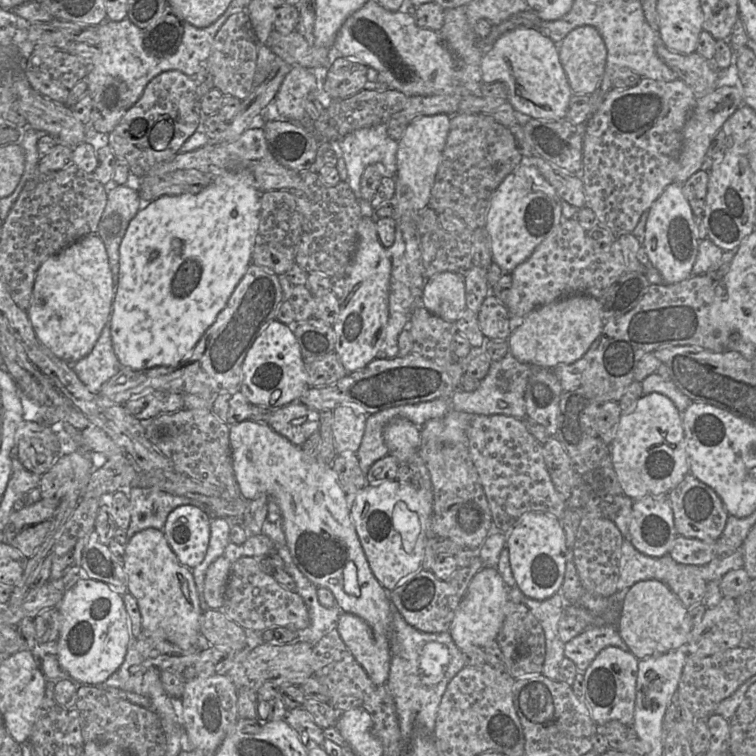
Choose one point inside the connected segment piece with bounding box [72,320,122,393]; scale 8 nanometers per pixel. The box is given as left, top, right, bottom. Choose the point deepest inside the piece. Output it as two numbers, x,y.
97,367

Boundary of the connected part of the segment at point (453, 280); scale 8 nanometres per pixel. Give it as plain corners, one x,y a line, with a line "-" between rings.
441,272
425,282
421,303
446,321
455,322
466,309
464,278
455,272

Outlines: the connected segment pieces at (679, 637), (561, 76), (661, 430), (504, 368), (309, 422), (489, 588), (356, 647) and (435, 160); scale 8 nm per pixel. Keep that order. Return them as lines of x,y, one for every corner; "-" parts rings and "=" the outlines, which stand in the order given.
639,581
625,592
617,630
630,651
640,660
683,649
692,631
688,608
662,581
=
518,26
502,34
483,54
482,82
501,81
508,87
508,98
515,111
536,119
561,120
567,118
573,94
559,57
559,43
555,43
534,26
=
642,395
631,412
622,414
610,445
611,458
624,495
633,500
664,497
690,473
682,413
665,395
=
510,352
501,360
499,361
492,361
489,371
487,373
487,375
479,382
479,385
477,387
476,390
468,392
465,391
461,388
458,388
450,397
450,403
451,403
451,409
453,410
457,410
457,411
463,411
463,412
467,412
471,415
496,415
496,414
503,414
503,415
507,415
507,416
513,416
515,418
519,418
519,419
525,419
527,417
526,415
526,405
525,405
525,389
527,386
527,382
528,382
528,378
530,376
530,374
532,373
532,369
534,368
544,368
544,367
533,367
532,365
529,364
525,364
522,363
520,361
518,361
=
301,402
272,409
268,425
291,443
301,447
315,432
319,431
320,413
=
483,567
472,578
451,623
449,633
459,649
484,647
497,638
505,617
509,589
497,568
=
346,612
341,614
337,630
373,683
386,684
391,665
388,638
375,635
362,618
=
440,113
422,116
411,121
398,141
397,175
411,192
411,205
415,211
429,206
431,189
446,145
451,116

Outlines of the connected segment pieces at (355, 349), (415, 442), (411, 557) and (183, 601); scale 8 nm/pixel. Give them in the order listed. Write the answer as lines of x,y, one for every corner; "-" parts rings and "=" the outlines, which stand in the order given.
362,217
358,225
358,243
346,271
346,291
340,298
340,308
333,324
336,334
334,352
348,373
360,370
377,358
384,342
389,320
389,291
392,263
379,240
376,219
=
403,418
395,419
385,427
384,440
389,454
399,463
406,464
414,454
418,453
421,427
=
397,479
382,482
379,485
367,484
351,501
351,519
370,569
388,592
395,589
403,578
422,568
427,539
430,534
432,507
432,493
425,493
425,490
416,488
412,483
402,483
=
147,528
128,540
122,566
127,591
137,600
144,630
160,632
186,651
198,651
209,645
200,633
202,609
192,571
179,562
162,530

